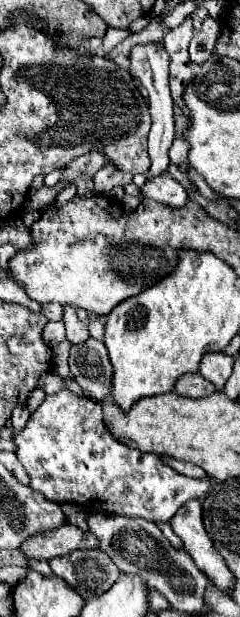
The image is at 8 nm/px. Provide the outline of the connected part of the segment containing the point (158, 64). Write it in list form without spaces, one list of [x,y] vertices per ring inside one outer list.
[[[147,43],[147,45],[137,45],[131,51],[131,69],[133,77],[137,77],[145,89],[149,91],[149,109],[153,117],[153,125],[149,131],[149,157],[151,157],[151,167],[143,175],[135,175],[133,181],[137,187],[143,187],[147,179],[153,179],[157,175],[167,173],[171,161],[169,161],[169,147],[175,141],[175,127],[173,127],[173,99],[169,93],[169,55],[167,51],[157,45],[157,43]]]

